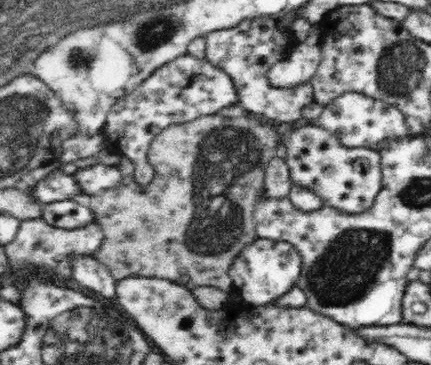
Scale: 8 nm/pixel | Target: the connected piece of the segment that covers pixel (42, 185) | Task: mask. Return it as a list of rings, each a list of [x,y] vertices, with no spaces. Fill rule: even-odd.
[[[59,169],[50,172],[28,191],[42,205],[60,200],[80,200],[79,196],[81,195],[74,178]]]

